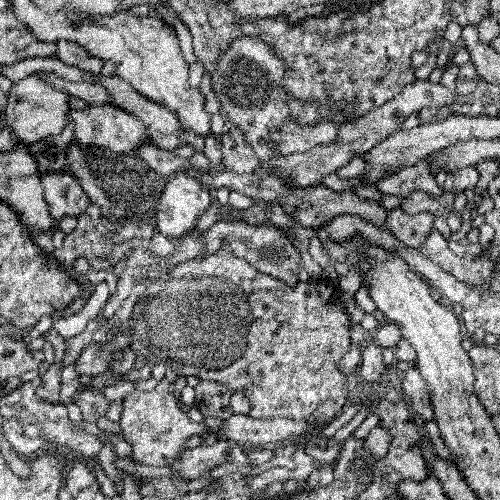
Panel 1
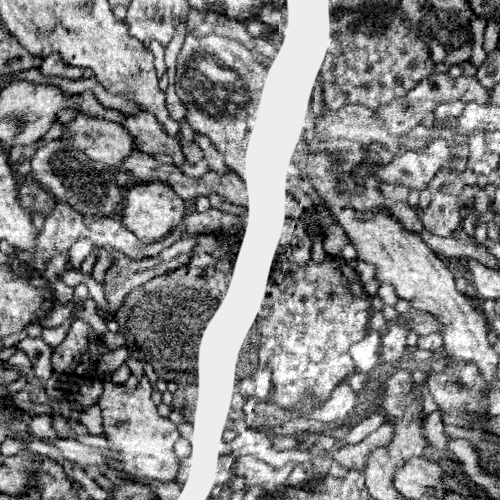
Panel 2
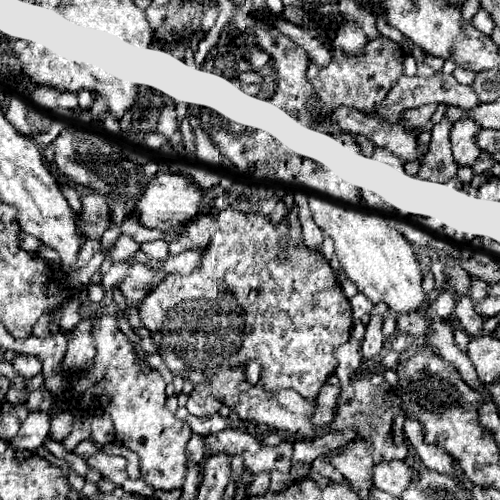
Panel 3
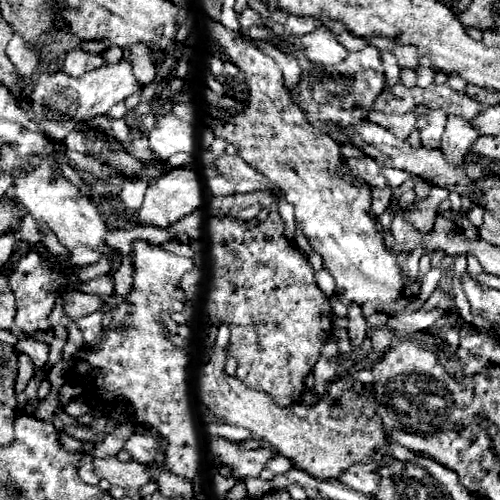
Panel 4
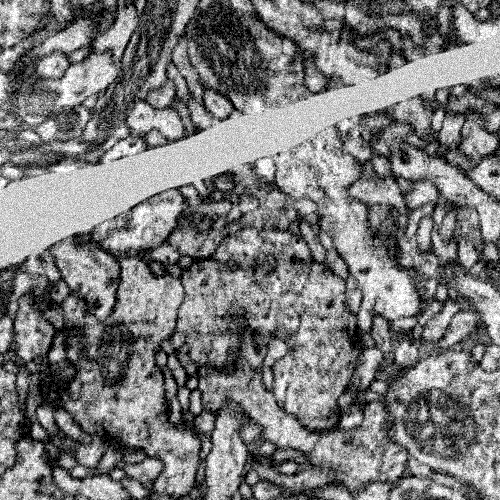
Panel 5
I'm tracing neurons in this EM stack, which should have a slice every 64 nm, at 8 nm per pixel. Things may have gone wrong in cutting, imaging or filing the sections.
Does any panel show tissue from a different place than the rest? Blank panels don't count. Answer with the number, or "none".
none

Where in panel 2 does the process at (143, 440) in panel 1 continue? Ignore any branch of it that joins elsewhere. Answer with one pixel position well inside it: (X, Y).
(145, 440)

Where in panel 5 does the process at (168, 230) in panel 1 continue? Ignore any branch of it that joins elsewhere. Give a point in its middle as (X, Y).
(151, 222)

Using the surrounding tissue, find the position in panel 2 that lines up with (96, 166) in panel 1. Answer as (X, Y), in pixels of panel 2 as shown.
(67, 173)

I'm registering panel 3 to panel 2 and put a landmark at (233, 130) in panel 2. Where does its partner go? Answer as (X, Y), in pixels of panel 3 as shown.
(249, 141)

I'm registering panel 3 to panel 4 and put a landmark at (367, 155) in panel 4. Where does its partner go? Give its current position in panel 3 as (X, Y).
(382, 147)

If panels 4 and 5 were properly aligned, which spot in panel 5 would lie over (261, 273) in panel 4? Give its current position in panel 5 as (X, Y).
(294, 293)

